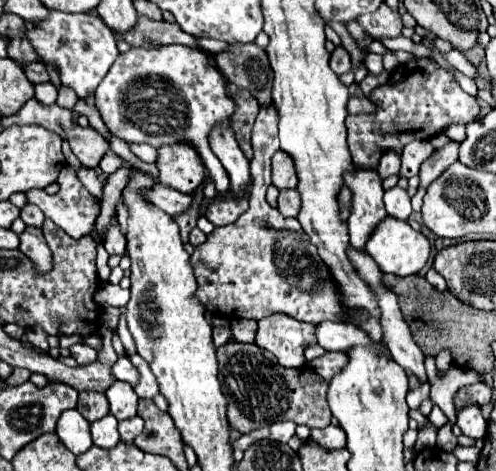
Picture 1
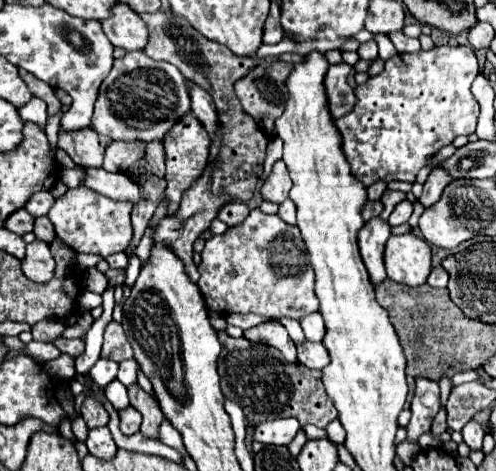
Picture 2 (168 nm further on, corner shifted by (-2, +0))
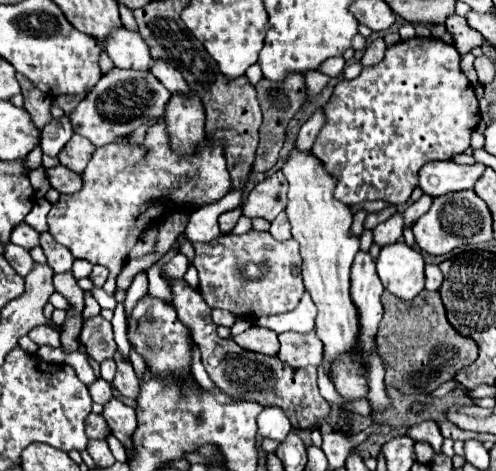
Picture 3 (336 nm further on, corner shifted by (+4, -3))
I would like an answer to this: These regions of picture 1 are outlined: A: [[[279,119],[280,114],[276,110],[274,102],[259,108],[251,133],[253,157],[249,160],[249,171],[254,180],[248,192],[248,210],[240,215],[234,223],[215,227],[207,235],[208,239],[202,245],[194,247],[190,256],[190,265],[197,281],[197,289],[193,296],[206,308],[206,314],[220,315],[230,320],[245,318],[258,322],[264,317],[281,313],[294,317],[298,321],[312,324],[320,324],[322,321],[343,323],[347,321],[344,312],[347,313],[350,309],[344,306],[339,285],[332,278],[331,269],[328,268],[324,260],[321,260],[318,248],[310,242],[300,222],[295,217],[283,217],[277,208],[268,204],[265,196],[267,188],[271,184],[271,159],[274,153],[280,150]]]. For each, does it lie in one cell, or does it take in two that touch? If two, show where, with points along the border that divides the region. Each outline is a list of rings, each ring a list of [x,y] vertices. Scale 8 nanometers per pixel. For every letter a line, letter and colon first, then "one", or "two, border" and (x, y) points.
A: one

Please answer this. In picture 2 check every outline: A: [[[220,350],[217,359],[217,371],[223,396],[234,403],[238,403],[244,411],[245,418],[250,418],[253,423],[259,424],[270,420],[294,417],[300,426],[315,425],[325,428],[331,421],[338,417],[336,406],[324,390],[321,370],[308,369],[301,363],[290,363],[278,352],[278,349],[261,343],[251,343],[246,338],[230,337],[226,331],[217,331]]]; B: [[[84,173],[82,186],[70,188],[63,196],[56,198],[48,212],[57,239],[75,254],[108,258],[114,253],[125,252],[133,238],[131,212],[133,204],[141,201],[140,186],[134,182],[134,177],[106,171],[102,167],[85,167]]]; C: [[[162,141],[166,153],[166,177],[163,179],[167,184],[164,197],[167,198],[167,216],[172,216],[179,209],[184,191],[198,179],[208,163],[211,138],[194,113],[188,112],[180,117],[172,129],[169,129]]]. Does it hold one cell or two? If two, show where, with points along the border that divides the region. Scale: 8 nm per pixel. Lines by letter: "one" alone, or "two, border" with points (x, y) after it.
A: one
B: two, border (82, 186), (102, 192), (110, 198), (128, 200), (132, 204)
C: one

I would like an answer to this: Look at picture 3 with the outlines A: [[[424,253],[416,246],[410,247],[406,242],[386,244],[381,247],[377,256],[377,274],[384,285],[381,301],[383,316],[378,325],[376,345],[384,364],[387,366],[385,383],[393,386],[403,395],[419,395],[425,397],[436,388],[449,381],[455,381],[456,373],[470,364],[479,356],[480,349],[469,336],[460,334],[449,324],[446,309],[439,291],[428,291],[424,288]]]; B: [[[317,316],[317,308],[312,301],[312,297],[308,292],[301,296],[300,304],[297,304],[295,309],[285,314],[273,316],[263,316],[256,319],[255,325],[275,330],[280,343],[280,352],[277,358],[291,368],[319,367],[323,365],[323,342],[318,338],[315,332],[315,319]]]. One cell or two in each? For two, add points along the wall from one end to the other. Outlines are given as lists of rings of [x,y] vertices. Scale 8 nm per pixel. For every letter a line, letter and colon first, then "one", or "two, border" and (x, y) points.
A: two, border (424, 290), (422, 289), (411, 299), (401, 299), (389, 291), (385, 291)
B: two, border (314, 331), (306, 333), (284, 331), (279, 334)

